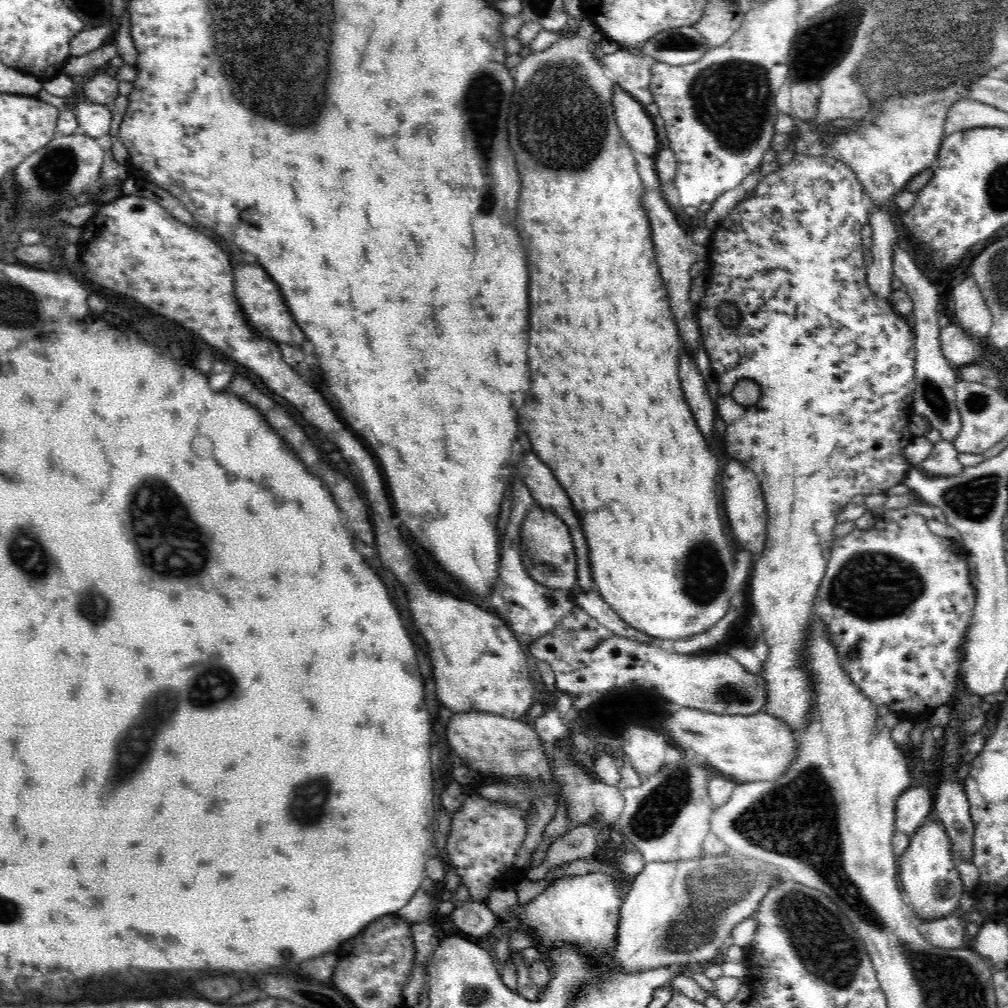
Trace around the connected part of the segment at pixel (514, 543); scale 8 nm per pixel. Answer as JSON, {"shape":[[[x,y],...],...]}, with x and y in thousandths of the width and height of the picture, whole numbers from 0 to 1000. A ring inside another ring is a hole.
{"shape":[[[512,476],[508,480],[508,512],[502,522],[502,530],[498,534],[498,544],[496,544],[496,580],[498,581],[499,594],[501,595],[500,612],[502,618],[518,638],[527,638],[540,631],[545,625],[557,616],[557,613],[569,602],[573,601],[570,594],[560,584],[550,585],[542,580],[537,580],[528,574],[524,566],[520,563],[518,550],[516,550],[516,524],[524,508],[533,502],[526,485],[518,476]]]}

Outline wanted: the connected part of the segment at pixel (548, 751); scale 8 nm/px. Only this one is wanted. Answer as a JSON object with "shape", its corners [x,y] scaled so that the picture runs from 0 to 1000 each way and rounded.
{"shape":[[[551,681],[550,683],[543,684],[551,687],[550,691],[554,692],[552,700],[544,702],[542,706],[539,706],[538,710],[533,711],[527,718],[539,738],[542,751],[546,755],[549,755],[552,752],[551,737],[561,733],[563,727],[563,723],[560,717],[560,709],[565,704],[565,700],[567,700],[568,690],[563,688],[563,687],[554,685]]]}

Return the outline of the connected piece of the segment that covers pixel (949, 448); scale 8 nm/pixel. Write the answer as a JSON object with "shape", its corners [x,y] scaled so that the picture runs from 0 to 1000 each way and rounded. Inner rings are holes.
{"shape":[[[935,434],[933,438],[926,440],[921,454],[909,463],[925,473],[946,472],[952,470],[956,464],[950,456],[950,449],[946,439]]]}

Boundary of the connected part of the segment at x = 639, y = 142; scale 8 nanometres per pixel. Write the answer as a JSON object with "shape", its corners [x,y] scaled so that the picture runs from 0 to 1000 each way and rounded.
{"shape":[[[615,88],[609,89],[607,105],[611,111],[611,121],[629,152],[648,156],[653,149],[653,134],[639,104]]]}

